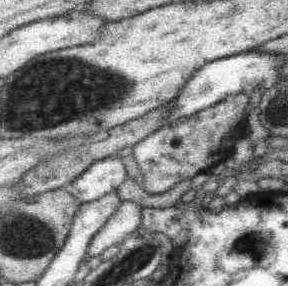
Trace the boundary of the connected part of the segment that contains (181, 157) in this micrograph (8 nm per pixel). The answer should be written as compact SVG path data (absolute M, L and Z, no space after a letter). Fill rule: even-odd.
M245 91L231 95L214 107L163 126L136 145L133 155L142 172L143 190L151 195L163 194L175 184L192 179L225 162L232 155L235 142L246 136L245 130L249 124L245 110L249 102L251 100Z

